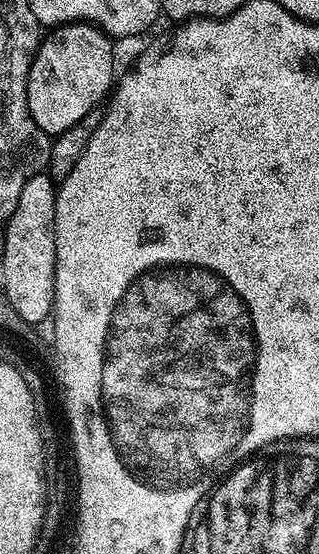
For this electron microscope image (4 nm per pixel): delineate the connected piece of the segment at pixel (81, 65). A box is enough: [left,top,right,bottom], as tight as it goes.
[26,24,114,138]

